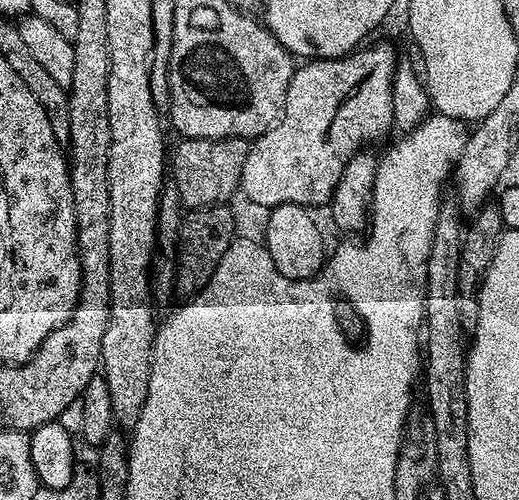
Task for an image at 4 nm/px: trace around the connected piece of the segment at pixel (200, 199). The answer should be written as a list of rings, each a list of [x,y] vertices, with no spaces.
[[[181,138],[178,143],[171,150],[171,186],[182,207],[198,210],[228,203],[241,185],[250,143],[243,138]]]

